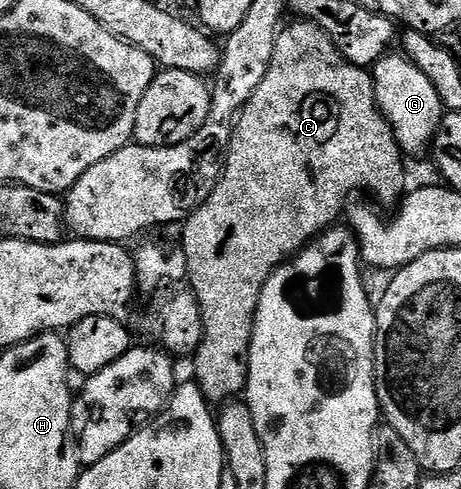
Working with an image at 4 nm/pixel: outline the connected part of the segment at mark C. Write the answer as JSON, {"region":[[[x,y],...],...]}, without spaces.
{"region":[[[299,18],[294,22],[296,24],[288,23],[280,31],[273,50],[273,62],[269,62],[269,74],[265,74],[265,82],[261,82],[261,86],[257,86],[257,90],[253,90],[249,102],[243,107],[238,120],[235,121],[235,130],[231,133],[231,145],[227,148],[223,174],[215,183],[213,194],[209,194],[207,201],[201,207],[196,208],[192,216],[187,217],[181,228],[181,231],[183,231],[181,247],[187,259],[189,290],[197,298],[201,318],[203,319],[203,337],[199,343],[199,348],[193,353],[193,361],[195,360],[193,380],[203,392],[203,397],[209,402],[215,402],[215,400],[219,400],[218,402],[230,401],[246,389],[247,355],[251,345],[251,335],[253,334],[261,290],[267,279],[282,264],[287,263],[290,257],[312,243],[319,233],[332,227],[338,221],[335,220],[338,216],[340,219],[341,213],[352,194],[359,194],[357,192],[361,191],[362,188],[368,188],[381,203],[395,206],[403,200],[409,188],[409,185],[407,186],[407,168],[403,165],[405,153],[399,147],[389,122],[383,117],[383,111],[377,106],[375,80],[371,77],[370,71],[359,68],[347,61],[339,53],[339,48],[331,41],[329,34],[325,34],[325,30],[321,30],[321,26],[317,26],[312,20]]]}

